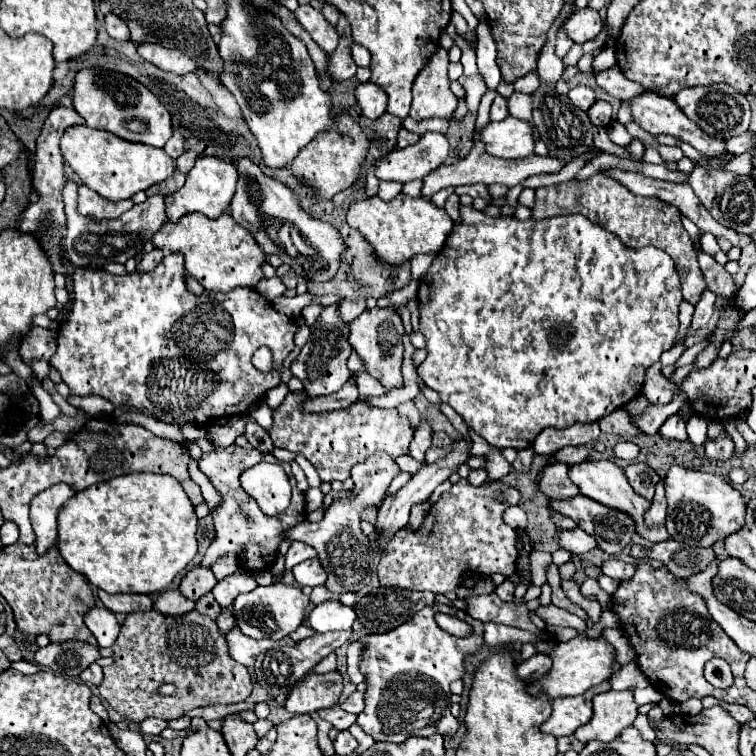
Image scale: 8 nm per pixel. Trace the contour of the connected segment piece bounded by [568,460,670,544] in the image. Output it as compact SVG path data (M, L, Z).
M586 460L586 462L582 462L582 464L570 466L570 472L568 472L568 474L570 474L570 480L580 488L580 494L584 494L584 496L588 496L588 498L592 498L592 500L596 500L596 502L600 502L600 504L604 504L604 506L610 506L610 508L616 508L616 510L622 510L622 512L630 514L630 516L636 520L636 532L638 532L640 536L644 536L646 540L650 540L652 544L670 538L670 534L666 532L664 526L654 526L654 528L646 528L646 526L644 526L642 516L644 516L644 512L648 510L650 502L648 502L646 498L638 496L638 494L632 490L632 486L628 484L628 478L624 476L622 468L618 468L614 462L610 462L610 460L598 460L598 462Z

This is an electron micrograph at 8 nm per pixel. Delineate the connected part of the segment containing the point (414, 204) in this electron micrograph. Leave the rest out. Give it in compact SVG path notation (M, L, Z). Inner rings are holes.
M400 194L390 202L372 196L350 204L348 224L368 240L368 244L374 248L376 260L390 266L404 264L416 254L426 254L432 250L440 252L448 238L448 232L454 226L446 210L436 208L426 198L410 198L406 194Z

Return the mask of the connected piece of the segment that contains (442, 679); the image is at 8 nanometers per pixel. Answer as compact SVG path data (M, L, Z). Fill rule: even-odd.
M434 604L424 606L412 620L404 622L396 630L390 630L388 634L364 636L360 642L364 644L360 670L366 676L366 708L358 716L358 724L376 742L400 744L412 736L456 736L460 720L450 712L450 684L464 678L466 658L484 646L484 622L474 620L468 612L454 606ZM436 612L446 612L466 620L474 628L474 634L470 638L446 634L434 622Z

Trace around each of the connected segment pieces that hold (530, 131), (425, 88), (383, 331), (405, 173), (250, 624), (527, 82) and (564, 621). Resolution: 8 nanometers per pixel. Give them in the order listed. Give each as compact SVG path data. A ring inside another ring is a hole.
M508 116L500 122L490 122L482 130L486 150L496 158L528 158L534 156L534 128L530 122Z
M440 48L428 66L416 76L416 82L412 86L412 110L410 116L416 122L428 120L428 118L444 118L450 120L458 98L450 92L448 86L448 52Z
M376 306L376 308L366 308L356 320L350 322L348 342L354 348L354 352L362 358L364 370L370 376L378 378L384 386L394 388L396 384L404 386L402 370L400 370L402 368L402 352L404 352L402 336L404 336L404 326L402 326L398 310ZM394 378L398 378L398 380L394 380Z
M426 132L416 144L408 148L394 148L376 160L376 176L380 180L424 180L430 172L448 160L450 142L446 134Z
M270 584L270 586L256 586L252 592L240 594L234 600L232 614L236 618L236 626L250 638L262 640L262 638L272 638L280 640L288 634L292 634L302 622L304 622L304 612L310 604L308 594L304 594L296 586L286 586L286 584Z
M532 70L532 72L528 72L526 76L518 78L518 80L514 82L514 88L520 90L520 92L526 92L526 94L532 94L532 90L538 88L538 74L536 74L536 70Z
M554 604L540 606L540 608L536 610L536 614L538 614L538 616L540 616L544 622L548 622L548 624L570 626L570 628L578 630L578 634L580 634L580 636L588 636L588 634L586 634L586 622L584 622L582 618L578 618L576 614L570 614L570 612L562 610L562 608L554 606Z

